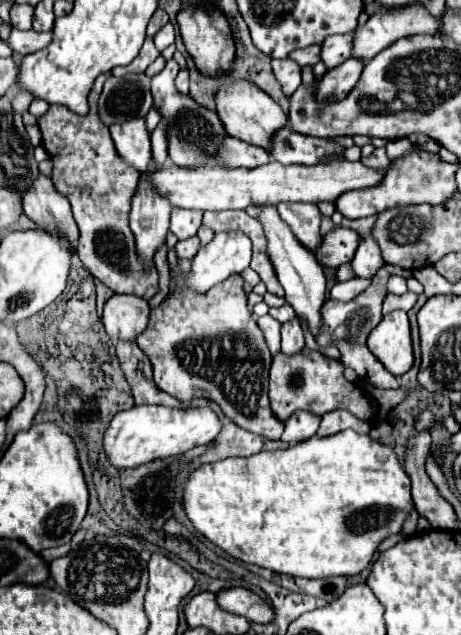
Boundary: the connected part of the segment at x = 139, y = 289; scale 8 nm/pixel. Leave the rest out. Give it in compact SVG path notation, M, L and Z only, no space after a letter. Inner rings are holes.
M106 74L96 78L88 96L90 112L86 116L72 114L64 106L50 106L50 110L38 118L38 126L42 132L42 146L54 162L52 182L56 190L64 194L72 204L74 220L80 230L80 242L76 250L82 264L94 278L104 282L114 292L136 294L144 300L150 300L158 294L158 274L156 270L150 270L148 274L140 266L136 258L134 238L128 228L130 200L136 194L140 174L120 160L108 128L98 120L96 112L96 102L106 78Z

